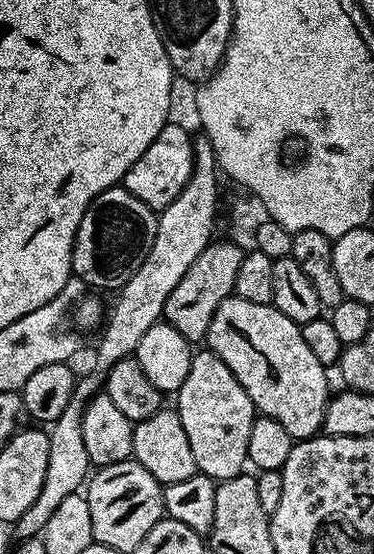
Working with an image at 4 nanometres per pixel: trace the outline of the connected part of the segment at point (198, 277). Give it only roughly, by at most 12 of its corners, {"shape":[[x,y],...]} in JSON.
{"shape":[[212,240],[169,291],[162,320],[202,342],[244,250]]}

